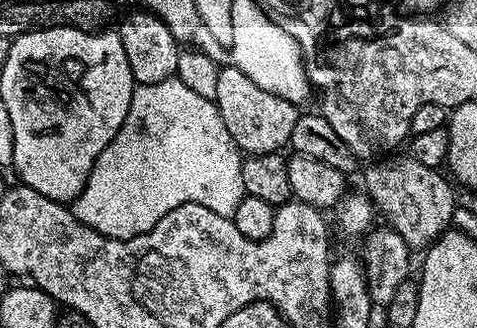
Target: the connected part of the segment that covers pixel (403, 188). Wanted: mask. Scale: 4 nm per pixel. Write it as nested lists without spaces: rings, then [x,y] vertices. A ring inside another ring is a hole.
[[[393,154],[370,163],[365,174],[365,192],[376,211],[413,250],[423,250],[448,231],[455,212],[454,187],[438,169],[417,162],[409,154]]]

